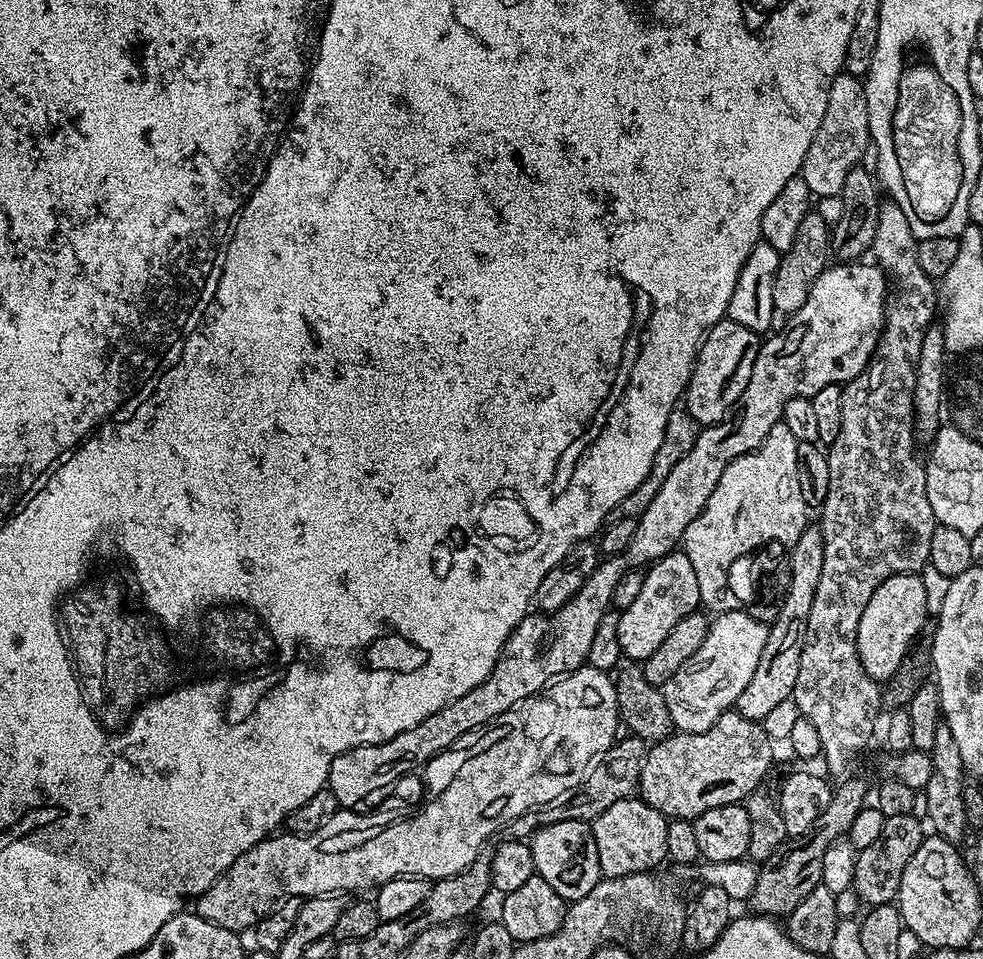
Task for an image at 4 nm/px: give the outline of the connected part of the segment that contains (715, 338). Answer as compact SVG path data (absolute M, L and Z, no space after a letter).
M727 318L719 320L709 330L696 353L696 365L692 368L692 377L682 397L683 407L688 409L697 424L718 424L735 409L750 382L761 343L757 333Z

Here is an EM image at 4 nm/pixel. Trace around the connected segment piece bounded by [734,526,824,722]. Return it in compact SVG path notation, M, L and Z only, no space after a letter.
M809 526L802 530L798 542L790 546L792 552L786 561L789 570L789 584L779 601L780 613L776 621L771 621L766 646L762 650L762 658L758 658L758 666L754 670L754 678L750 678L746 690L738 694L734 705L735 711L746 718L757 722L767 721L771 712L776 712L785 703L789 703L794 682L798 678L798 666L802 662L804 649L804 631L808 628L810 606L814 606L814 594L818 590L818 578L822 578L822 534L819 527Z

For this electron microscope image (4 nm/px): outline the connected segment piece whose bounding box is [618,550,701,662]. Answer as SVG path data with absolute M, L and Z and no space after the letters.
M682 550L663 556L644 572L642 590L638 598L630 602L620 612L618 618L618 646L621 653L629 661L642 662L658 650L658 646L691 612L701 607L698 594L698 577L694 574L694 566L690 566L690 558Z

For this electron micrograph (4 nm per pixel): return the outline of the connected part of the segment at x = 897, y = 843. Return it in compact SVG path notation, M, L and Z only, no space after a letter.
M915 815L887 817L878 838L858 852L852 888L865 905L890 904L895 901L902 886L902 870L906 870L906 862L910 862L914 850L918 850L926 835L925 825L920 825L916 819Z

